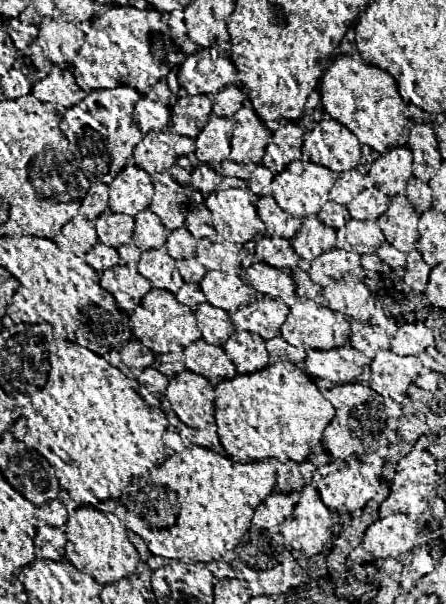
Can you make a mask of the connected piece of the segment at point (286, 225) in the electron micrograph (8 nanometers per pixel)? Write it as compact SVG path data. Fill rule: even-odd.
M261 196L257 204L257 214L265 224L269 236L285 236L293 238L301 230L301 220L293 218L285 210L281 210L273 196Z

